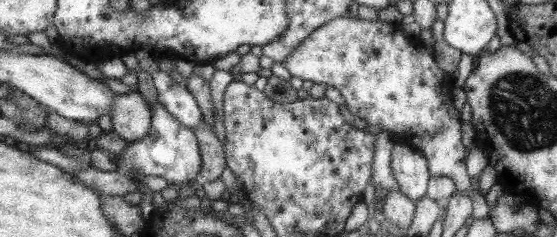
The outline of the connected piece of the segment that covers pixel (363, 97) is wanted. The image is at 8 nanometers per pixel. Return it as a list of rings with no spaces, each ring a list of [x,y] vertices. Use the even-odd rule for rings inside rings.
[[[337,17],[324,25],[318,26],[283,64],[294,77],[303,81],[326,83],[335,87],[344,98],[345,105],[352,115],[363,119],[368,126],[378,125],[384,132],[389,132],[400,142],[422,151],[426,157],[429,175],[431,177],[448,177],[454,181],[456,193],[464,193],[472,199],[472,217],[484,219],[489,217],[489,206],[486,198],[480,193],[472,191],[472,179],[466,175],[466,147],[462,145],[462,127],[460,127],[460,113],[452,105],[452,89],[455,88],[454,79],[449,73],[442,71],[436,63],[433,51],[424,46],[419,37],[409,38],[400,23],[384,22],[378,18],[350,18]]]

